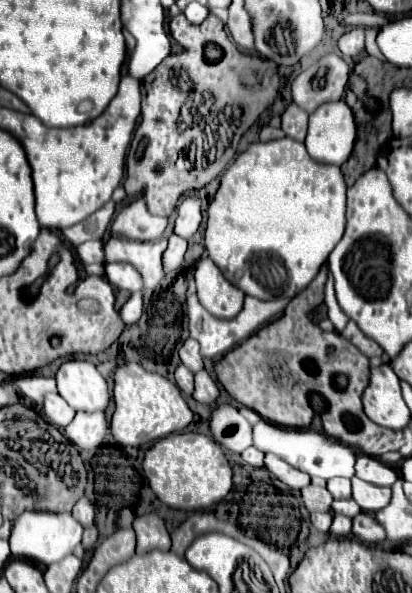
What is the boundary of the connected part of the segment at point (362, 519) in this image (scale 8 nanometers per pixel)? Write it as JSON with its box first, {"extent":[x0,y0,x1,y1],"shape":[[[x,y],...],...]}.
{"extent":[353,513,385,543],"shape":[[[359,513],[353,517],[353,535],[365,543],[381,543],[385,541],[385,529],[375,521],[371,513]]]}

